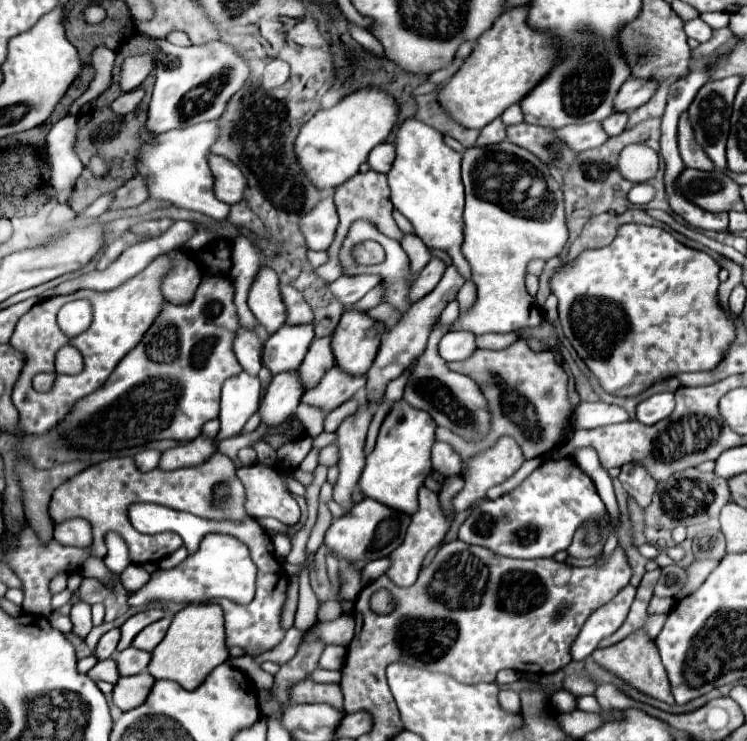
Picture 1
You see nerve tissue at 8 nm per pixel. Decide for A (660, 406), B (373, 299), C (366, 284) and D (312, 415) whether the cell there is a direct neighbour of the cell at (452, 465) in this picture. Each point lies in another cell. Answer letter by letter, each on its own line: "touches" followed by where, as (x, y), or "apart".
A: apart
B: apart
C: apart
D: apart

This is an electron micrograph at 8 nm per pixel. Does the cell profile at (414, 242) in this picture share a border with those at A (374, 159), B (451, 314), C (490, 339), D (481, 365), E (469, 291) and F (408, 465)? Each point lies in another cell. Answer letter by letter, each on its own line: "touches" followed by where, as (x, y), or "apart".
A: apart
B: apart
C: apart
D: apart
E: apart
F: apart

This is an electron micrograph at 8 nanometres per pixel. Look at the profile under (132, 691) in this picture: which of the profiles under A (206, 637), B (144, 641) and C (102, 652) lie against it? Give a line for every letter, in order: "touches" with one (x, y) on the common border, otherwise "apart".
A: touches (150, 674)
B: apart
C: apart

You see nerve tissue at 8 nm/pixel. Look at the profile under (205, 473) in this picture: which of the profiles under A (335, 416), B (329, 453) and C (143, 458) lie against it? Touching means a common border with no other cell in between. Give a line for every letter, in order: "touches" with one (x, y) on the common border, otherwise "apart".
A: apart
B: apart
C: touches (140, 469)

